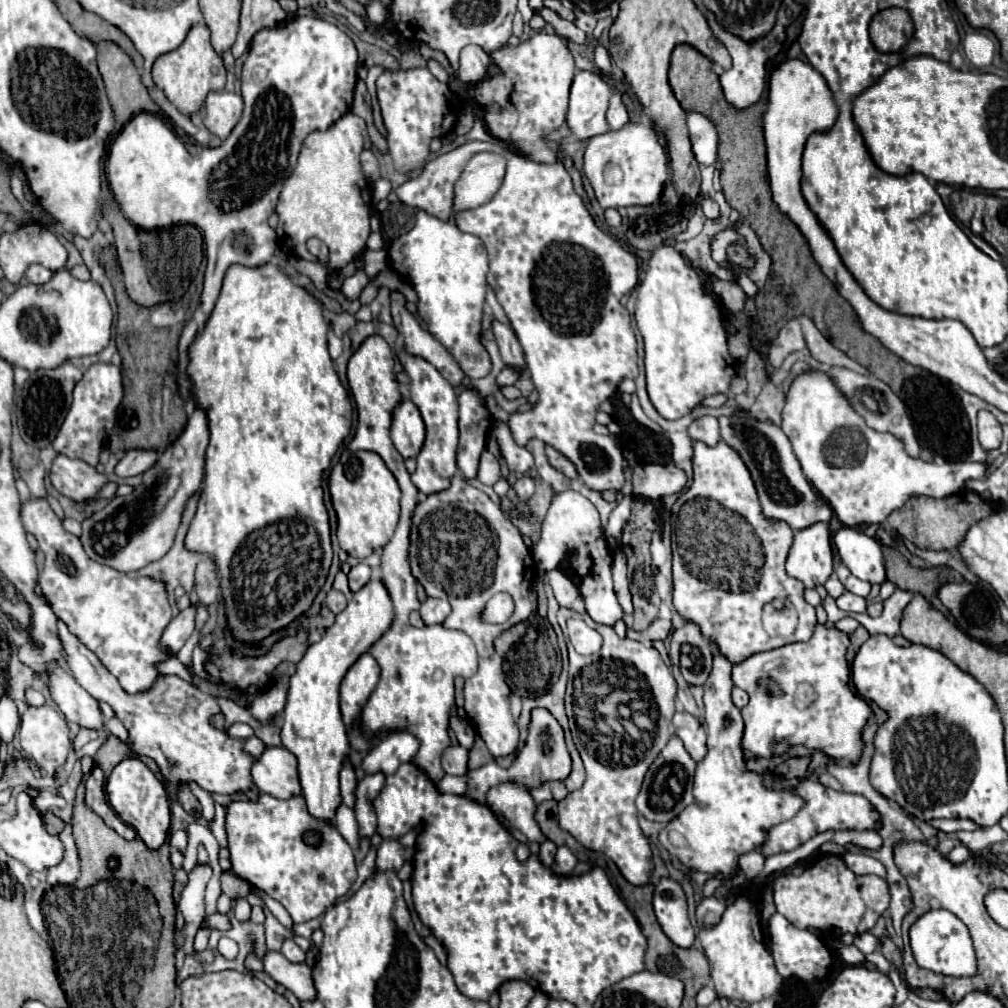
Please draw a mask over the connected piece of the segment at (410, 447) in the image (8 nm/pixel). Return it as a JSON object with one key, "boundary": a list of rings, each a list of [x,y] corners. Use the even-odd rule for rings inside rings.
{"boundary":[[[403,398],[395,410],[391,420],[391,440],[403,458],[415,458],[419,448],[423,446],[423,418],[419,416],[419,408],[409,398]]]}

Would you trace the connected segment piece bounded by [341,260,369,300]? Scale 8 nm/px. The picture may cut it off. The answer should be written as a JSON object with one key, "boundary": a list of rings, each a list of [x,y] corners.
{"boundary":[[[355,260],[355,264],[359,266],[357,274],[351,276],[351,278],[345,278],[345,280],[343,280],[343,286],[341,286],[341,292],[345,294],[347,300],[357,300],[359,294],[361,294],[361,290],[363,290],[365,284],[369,282],[369,278],[367,278],[365,272],[363,272],[363,260]]]}

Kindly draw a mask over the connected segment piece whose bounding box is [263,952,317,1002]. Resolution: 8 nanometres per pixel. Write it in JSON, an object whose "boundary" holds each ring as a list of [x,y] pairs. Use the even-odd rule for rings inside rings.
{"boundary":[[[267,952],[263,958],[265,972],[287,990],[291,990],[299,1000],[313,1002],[317,998],[317,990],[313,984],[311,966],[293,964],[281,952]]]}

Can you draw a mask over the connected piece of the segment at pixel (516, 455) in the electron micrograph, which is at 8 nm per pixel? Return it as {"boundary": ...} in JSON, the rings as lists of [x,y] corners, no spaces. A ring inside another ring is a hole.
{"boundary":[[[495,420],[493,434],[497,436],[501,454],[503,454],[503,458],[507,460],[507,466],[509,466],[511,472],[527,474],[531,468],[535,468],[535,462],[533,462],[531,452],[527,452],[523,446],[517,446],[517,444],[515,444],[515,440],[513,440],[513,436],[511,436],[511,430],[509,430],[509,426],[507,426],[505,422]]]}

